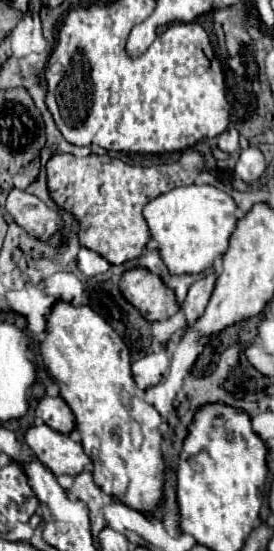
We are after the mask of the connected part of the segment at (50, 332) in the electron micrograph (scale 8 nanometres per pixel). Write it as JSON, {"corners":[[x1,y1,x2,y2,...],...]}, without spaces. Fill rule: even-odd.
{"corners":[[58,302,48,318,46,338,42,342,42,358,50,376,62,386,62,398,68,402,76,416,76,430,82,438,82,448,90,456,94,470,92,478,100,490,108,496,120,500,128,508,142,512,144,516,154,516,164,500,164,458,162,458,162,434,160,422,162,416,144,400,144,390,140,390,130,372,130,354,122,338,88,306,72,306],[132,424,140,426,142,442,134,444,132,440]]}

